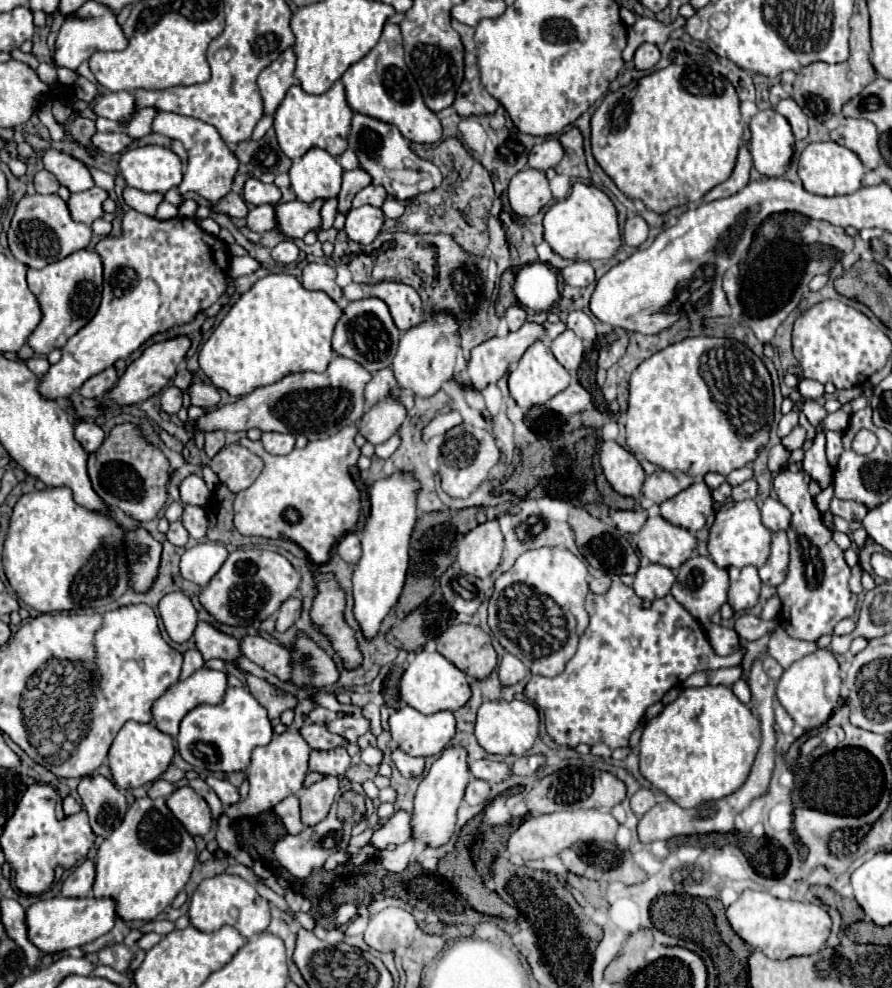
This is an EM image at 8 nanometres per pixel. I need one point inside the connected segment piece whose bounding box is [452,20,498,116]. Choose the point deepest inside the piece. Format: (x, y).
(471, 99)

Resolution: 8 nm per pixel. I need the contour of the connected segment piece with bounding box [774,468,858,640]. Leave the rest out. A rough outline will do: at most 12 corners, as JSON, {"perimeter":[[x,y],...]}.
{"perimeter":[[804,472],[774,478],[792,512],[780,624],[818,640],[856,610],[850,568]]}

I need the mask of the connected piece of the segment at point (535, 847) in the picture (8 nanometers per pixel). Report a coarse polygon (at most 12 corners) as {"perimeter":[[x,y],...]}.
{"perimeter":[[608,810],[530,816],[506,850],[524,860],[556,856],[580,840],[612,842]]}

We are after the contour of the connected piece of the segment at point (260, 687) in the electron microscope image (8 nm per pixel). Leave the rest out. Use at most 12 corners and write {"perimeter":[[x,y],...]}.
{"perimeter":[[248,674],[252,696],[278,720],[286,708],[296,708],[298,698],[276,690],[266,680]]}

